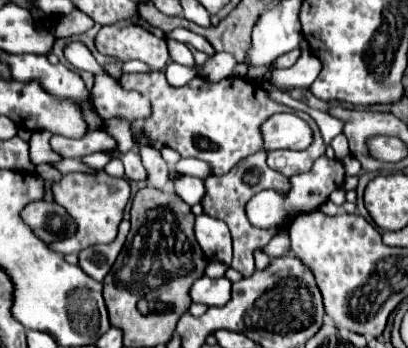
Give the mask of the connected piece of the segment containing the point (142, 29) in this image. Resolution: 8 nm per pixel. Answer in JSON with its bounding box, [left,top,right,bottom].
[95,17,169,71]

